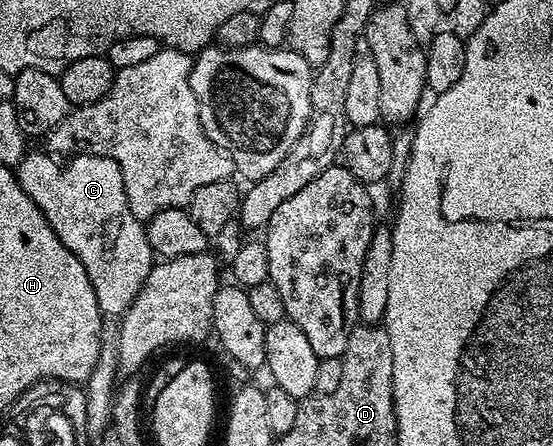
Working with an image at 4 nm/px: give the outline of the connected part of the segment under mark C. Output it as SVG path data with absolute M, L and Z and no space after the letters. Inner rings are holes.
M27 151L17 164L17 176L21 187L25 187L25 195L29 195L29 199L33 199L37 207L41 207L57 239L61 239L67 250L77 255L81 267L85 267L89 283L93 283L93 291L99 300L99 312L104 318L119 319L131 306L145 279L151 273L153 254L144 222L137 220L133 211L129 211L129 199L125 195L125 183L121 179L121 167L117 167L112 157L100 157L86 151L78 155L80 157L75 157L62 165L47 153Z

